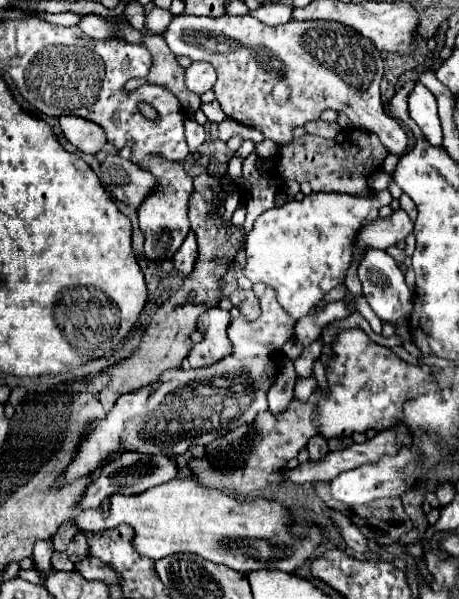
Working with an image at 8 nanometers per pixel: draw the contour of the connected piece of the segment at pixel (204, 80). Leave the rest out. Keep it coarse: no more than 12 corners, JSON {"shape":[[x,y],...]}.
{"shape":[[208,62],[186,68],[186,86],[204,94],[216,82],[216,70]]}

